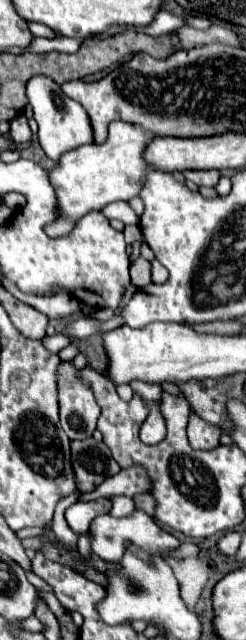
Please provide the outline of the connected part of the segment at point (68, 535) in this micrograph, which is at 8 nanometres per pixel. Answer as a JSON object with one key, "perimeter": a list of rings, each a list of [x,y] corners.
{"perimeter":[[[76,491],[76,493],[62,498],[54,512],[52,529],[56,537],[68,546],[77,546],[78,536],[68,527],[64,519],[64,512],[69,506],[78,502],[81,494],[80,491]]]}

